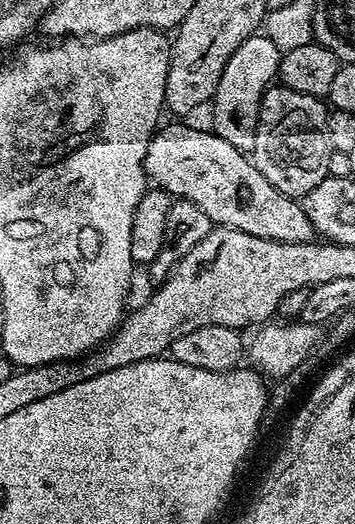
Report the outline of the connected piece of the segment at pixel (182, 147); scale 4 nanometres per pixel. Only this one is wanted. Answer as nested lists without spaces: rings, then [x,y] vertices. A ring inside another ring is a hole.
[[[179,121],[175,123],[177,124],[154,132],[149,139],[147,153],[144,155],[142,172],[153,181],[151,183],[156,188],[166,191],[174,198],[191,200],[193,204],[199,205],[214,226],[238,228],[241,232],[251,233],[252,236],[286,243],[314,242],[315,232],[304,206],[298,200],[279,193],[259,173],[256,164],[246,154],[213,133],[197,131]]]

